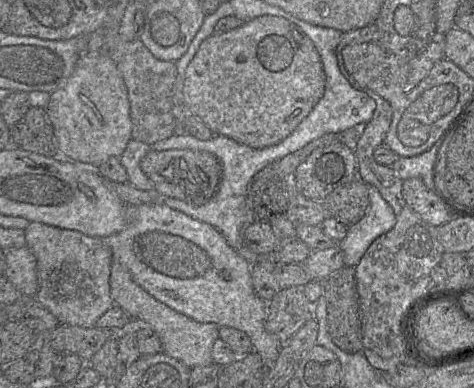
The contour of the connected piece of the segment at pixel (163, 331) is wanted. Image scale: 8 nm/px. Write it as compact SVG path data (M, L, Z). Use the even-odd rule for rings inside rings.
M115 260L111 263L110 293L114 304L122 308L133 321L140 321L156 332L161 340L163 353L189 368L213 363L212 349L219 338L218 325L196 322L159 302L136 284L131 274Z

